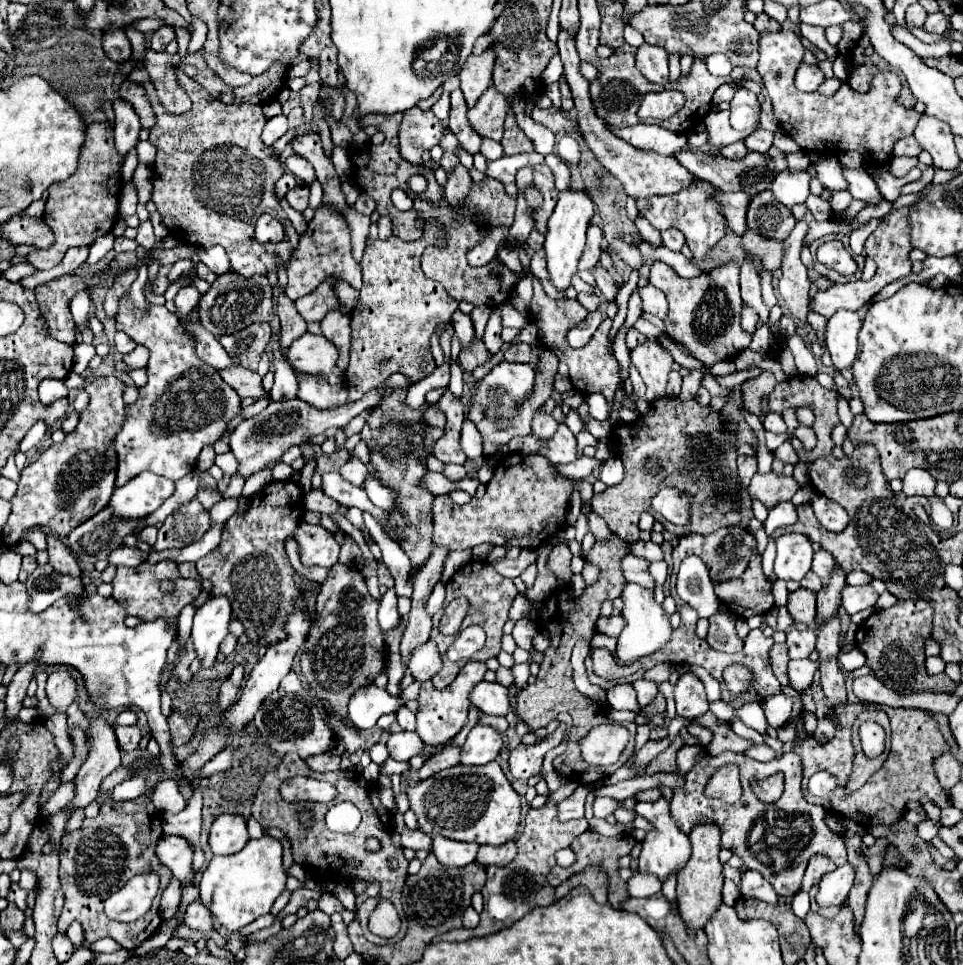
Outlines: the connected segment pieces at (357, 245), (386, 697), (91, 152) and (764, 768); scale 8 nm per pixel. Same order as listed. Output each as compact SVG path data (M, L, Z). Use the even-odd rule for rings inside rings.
M352 207L344 215L346 215L346 221L350 225L350 233L352 233L352 257L360 263L360 257L362 257L364 247L366 247L370 217L364 217L364 215L356 213Z
M368 685L354 693L348 705L348 719L358 729L370 729L376 725L378 717L384 713L396 713L400 707L404 707L402 695L390 695L386 689L378 689L374 685Z
M94 123L88 127L86 131L86 139L82 143L80 149L80 159L78 159L78 169L72 177L64 179L64 181L56 181L48 187L48 201L46 201L46 211L44 211L44 221L50 225L50 229L56 233L56 241L50 249L46 251L34 251L28 255L28 261L36 267L36 269L52 269L54 265L58 265L64 257L64 253L70 247L80 247L80 245L92 245L98 237L106 235L112 225L118 219L118 195L120 195L120 165L124 163L124 157L120 157L114 149L114 135L108 123Z
M724 753L718 757L706 757L694 765L690 773L684 775L686 785L680 789L674 789L672 799L672 819L676 821L678 829L684 833L690 833L694 825L700 821L712 821L718 825L722 833L720 847L730 849L734 855L738 855L744 863L744 869L752 869L762 873L762 877L776 889L778 895L788 897L794 895L800 889L802 875L806 869L806 863L812 855L821 853L830 858L836 866L847 863L847 851L844 849L844 837L832 833L826 823L824 815L826 811L820 805L812 805L802 797L800 781L802 781L802 761L796 753L786 753L784 757L784 775L786 775L786 789L784 795L776 803L764 803L750 789L754 781L766 779L770 773L772 763L760 763L754 759L744 757L742 753ZM726 763L734 763L740 769L740 782L743 788L741 799L734 805L726 805L722 801L708 799L704 795L704 787L708 779ZM784 803L788 803L788 817L784 817Z

